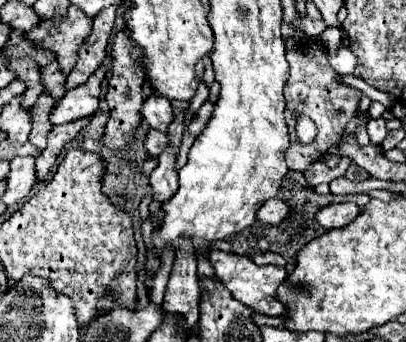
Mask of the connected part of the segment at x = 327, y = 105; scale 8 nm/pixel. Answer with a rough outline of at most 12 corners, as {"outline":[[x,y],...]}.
{"outline":[[326,50],[288,52],[286,124],[310,116],[314,144],[290,134],[288,170],[306,172],[338,144],[362,92],[340,84]]}

